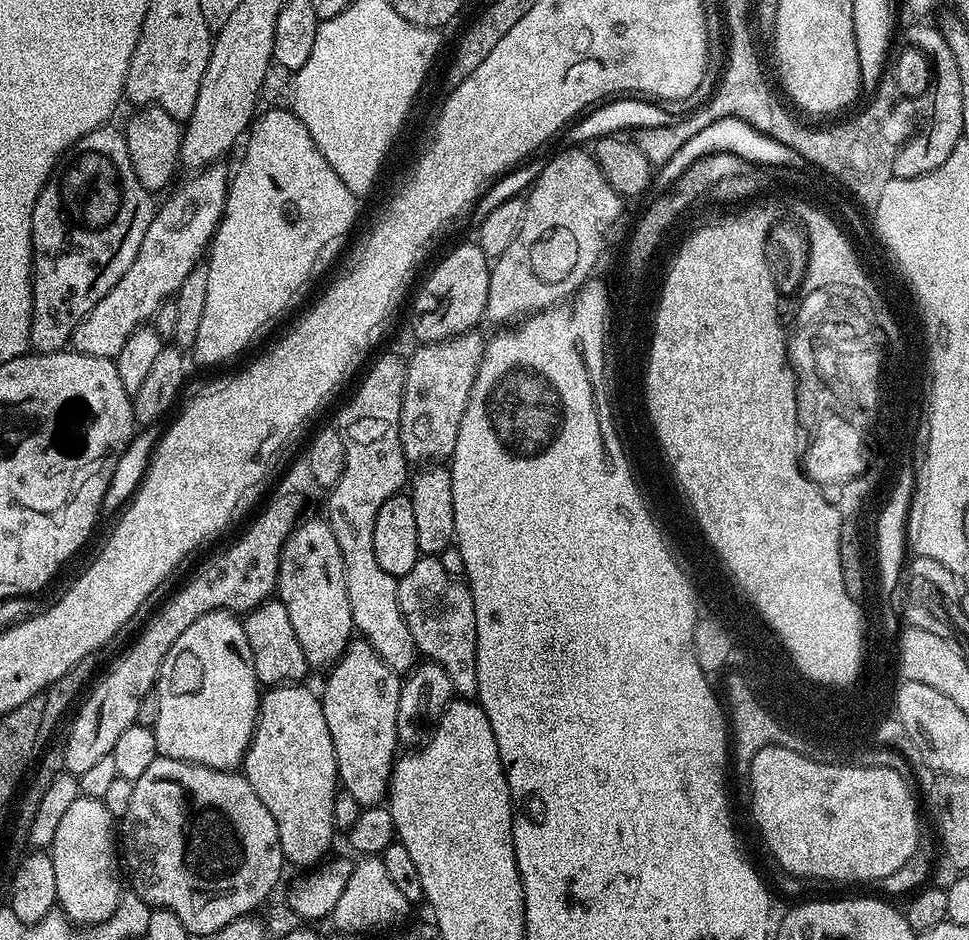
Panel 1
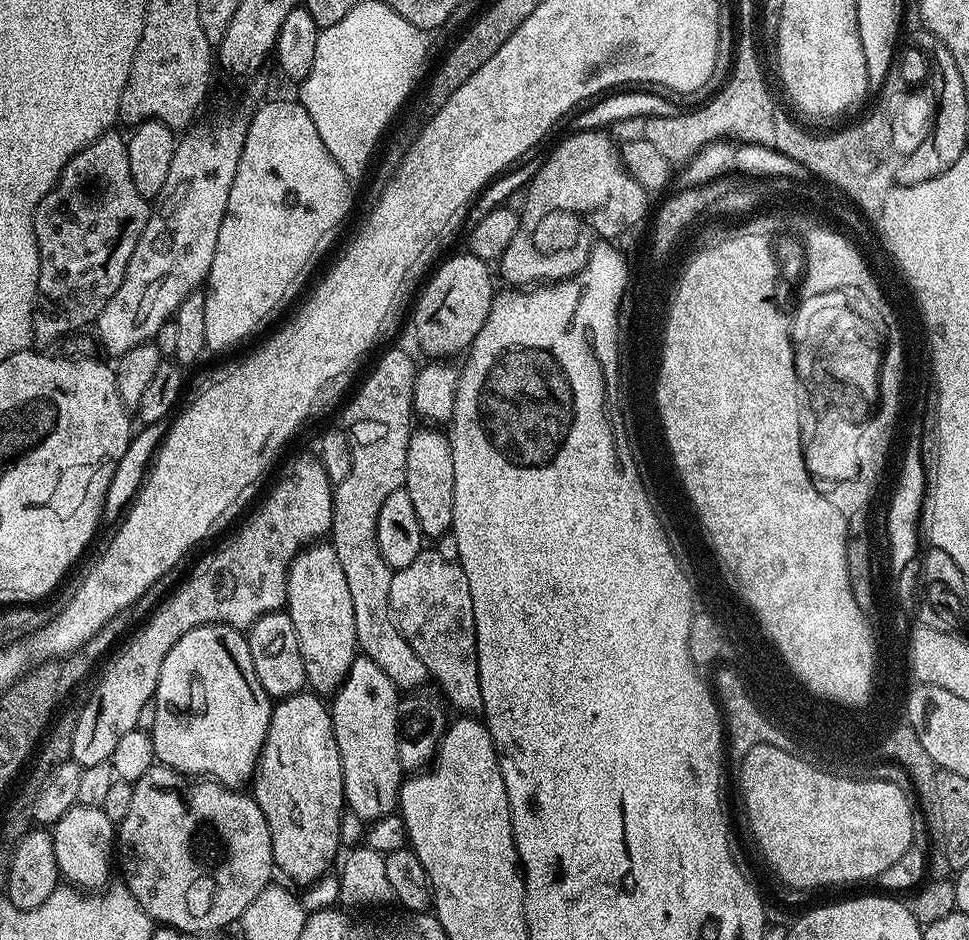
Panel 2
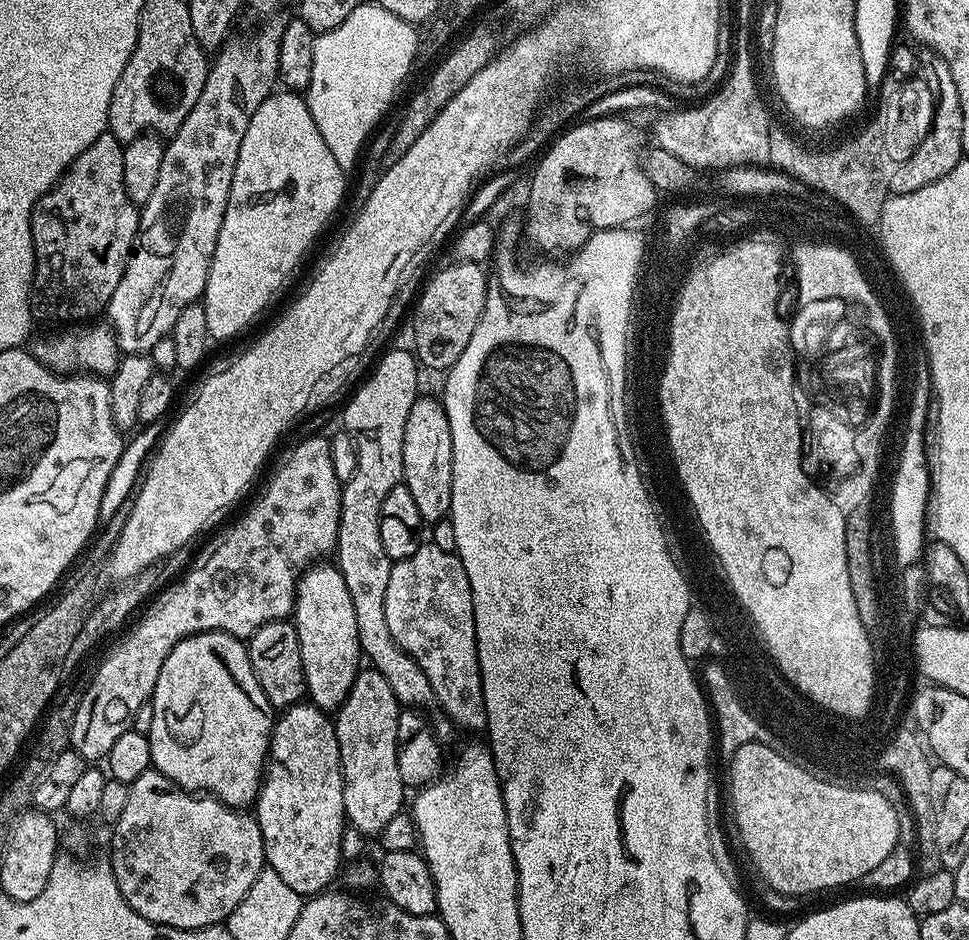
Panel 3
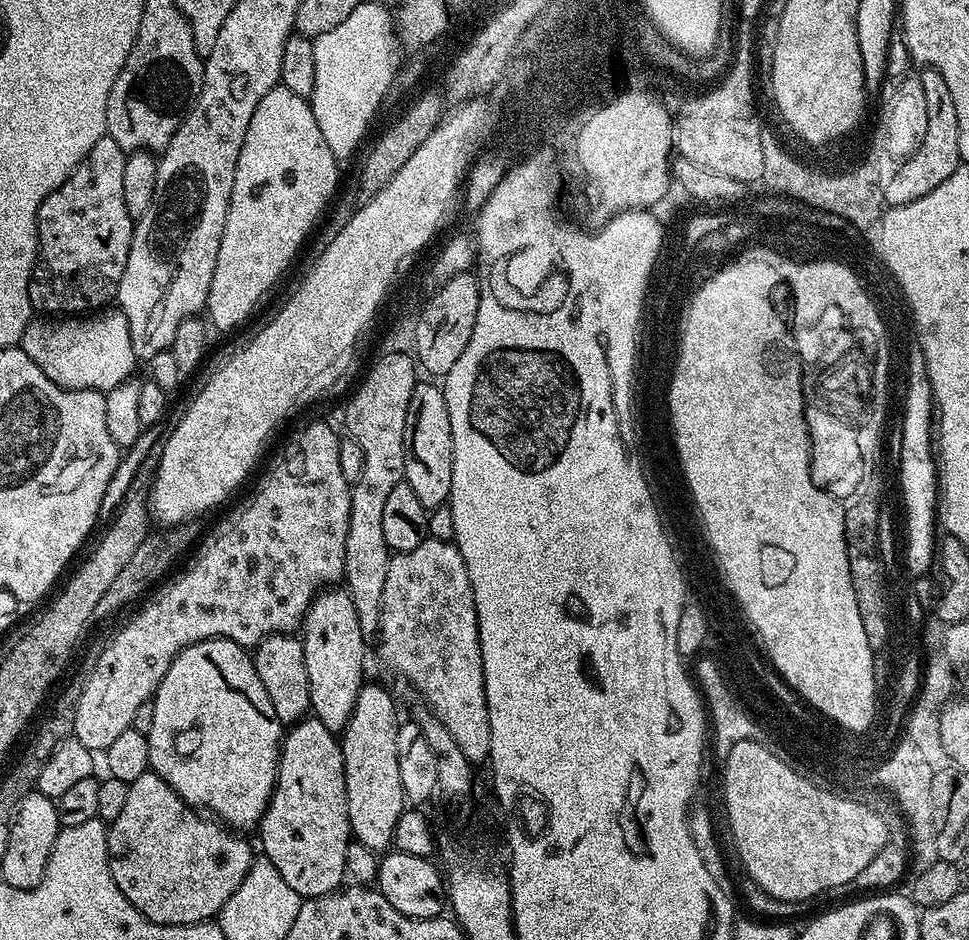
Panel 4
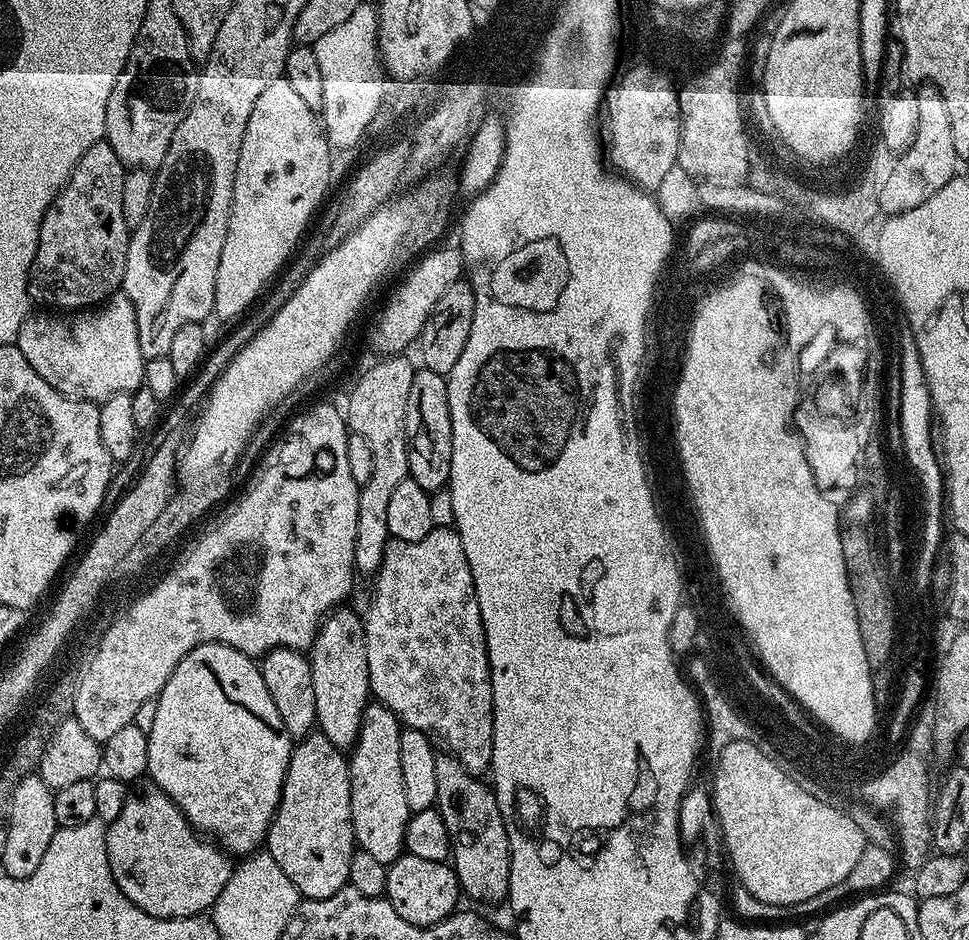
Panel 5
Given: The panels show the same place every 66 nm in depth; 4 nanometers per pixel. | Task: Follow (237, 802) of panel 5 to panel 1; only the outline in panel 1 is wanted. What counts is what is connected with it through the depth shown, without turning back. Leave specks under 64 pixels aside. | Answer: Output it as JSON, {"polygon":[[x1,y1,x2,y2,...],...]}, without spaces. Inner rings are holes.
{"polygon":[[223,610,202,614,202,618,198,618,198,622,189,626,179,636,178,642,170,646,170,654,166,654,160,667,154,695,158,702,154,731,159,755,217,768,220,772,239,769,252,741,252,733,256,731,262,695,262,685,256,678,254,658,250,654,250,642,246,642,241,617]]}

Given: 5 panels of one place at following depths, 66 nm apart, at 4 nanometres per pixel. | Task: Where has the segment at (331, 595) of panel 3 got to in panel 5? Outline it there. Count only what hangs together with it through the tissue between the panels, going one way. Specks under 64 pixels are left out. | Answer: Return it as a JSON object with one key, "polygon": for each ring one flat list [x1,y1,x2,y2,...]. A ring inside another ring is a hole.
{"polygon":[[341,606,325,616,320,629,316,631,310,649,310,659,314,674,316,728,323,736,330,738,334,746,341,750,350,750,356,744,358,730,362,726,362,714,370,702,364,622,361,613,351,612,348,606]]}

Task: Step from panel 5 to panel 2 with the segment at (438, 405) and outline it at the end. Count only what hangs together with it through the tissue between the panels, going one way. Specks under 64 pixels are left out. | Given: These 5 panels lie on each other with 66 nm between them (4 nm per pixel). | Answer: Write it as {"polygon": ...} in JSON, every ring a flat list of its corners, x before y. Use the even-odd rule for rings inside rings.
{"polygon":[[426,426,430,428,417,427,413,431,408,449,406,450,406,478,404,487,410,494,414,510,418,514,418,526,422,526,425,537,437,538,449,531,454,518,454,458,452,457,452,441,447,435,439,432,439,427]]}

